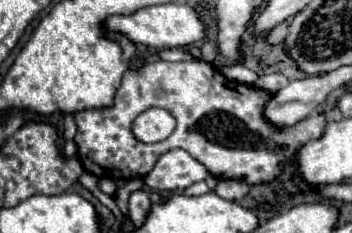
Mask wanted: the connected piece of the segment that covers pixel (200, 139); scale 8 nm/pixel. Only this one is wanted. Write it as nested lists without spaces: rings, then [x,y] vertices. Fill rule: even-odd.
[[[202,59],[182,63],[158,61],[136,69],[128,69],[124,73],[112,107],[80,111],[74,115],[78,127],[74,137],[78,159],[82,167],[98,179],[142,179],[154,169],[154,161],[160,155],[172,149],[184,149],[218,179],[242,179],[250,185],[268,183],[280,175],[280,163],[296,155],[304,143],[320,137],[326,125],[326,115],[316,115],[302,119],[292,127],[276,129],[262,115],[272,93],[228,81],[216,67]],[[156,89],[164,91],[164,95],[156,97]],[[150,107],[162,107],[176,119],[172,135],[152,145],[140,143],[132,135],[134,119]]]

